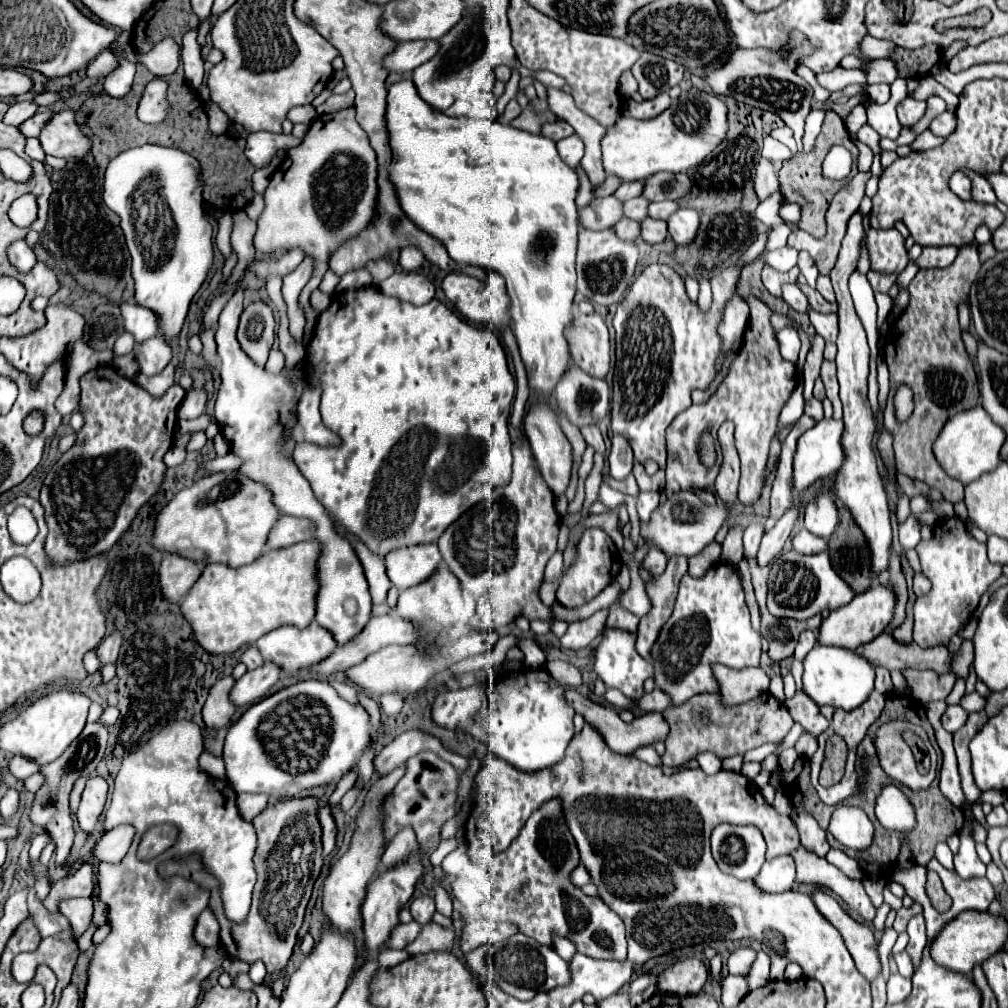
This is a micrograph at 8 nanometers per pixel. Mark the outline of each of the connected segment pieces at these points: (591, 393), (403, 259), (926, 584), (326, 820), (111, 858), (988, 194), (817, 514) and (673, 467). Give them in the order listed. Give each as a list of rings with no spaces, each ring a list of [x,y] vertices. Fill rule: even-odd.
[[[568,366],[568,370],[560,378],[554,392],[556,392],[558,408],[562,412],[566,412],[568,420],[578,428],[586,426],[586,424],[598,424],[606,416],[606,410],[610,406],[610,388],[608,388],[608,384],[604,380],[600,380],[600,378],[588,376],[578,366]]]
[[[414,246],[402,248],[402,252],[400,252],[400,266],[402,266],[406,272],[418,270],[424,262],[426,262],[426,258],[424,258],[424,254],[422,254],[418,248],[414,248]]]
[[[924,574],[914,576],[914,594],[916,596],[926,596],[930,592],[930,588],[932,588],[932,584]]]
[[[328,806],[318,808],[318,820],[320,820],[320,826],[322,826],[324,854],[330,854],[334,850],[334,846],[336,846],[336,824],[334,824],[334,818],[332,818]]]
[[[122,824],[112,828],[110,832],[104,834],[104,838],[96,844],[94,854],[98,856],[98,860],[102,862],[112,862],[112,864],[120,864],[122,858],[128,854],[128,848],[132,844],[134,838],[134,826],[130,824]]]
[[[962,170],[970,180],[972,180],[972,200],[974,202],[986,202],[986,204],[994,204],[997,201],[994,196],[994,190],[990,188],[988,180],[980,174],[976,174],[974,170]]]
[[[822,490],[812,500],[806,502],[804,526],[808,532],[822,538],[830,538],[836,532],[838,524],[840,524],[840,514],[832,492]]]
[[[750,298],[748,306],[750,306],[750,324],[744,334],[744,344],[736,360],[732,362],[728,376],[720,384],[718,392],[706,404],[700,404],[700,406],[694,404],[690,410],[684,410],[682,414],[678,414],[668,428],[668,464],[666,464],[666,488],[664,488],[666,498],[676,492],[684,492],[684,490],[690,492],[692,488],[700,488],[700,490],[710,488],[710,480],[718,476],[722,462],[721,448],[716,437],[717,431],[726,420],[734,422],[736,426],[734,440],[742,460],[738,500],[742,504],[752,504],[754,500],[760,498],[762,474],[768,460],[770,442],[778,428],[780,412],[798,384],[798,370],[794,364],[782,360],[780,356],[778,340],[770,326],[772,310],[756,298]],[[704,428],[710,428],[717,453],[716,466],[710,470],[700,464],[698,452],[696,452],[698,436]]]

